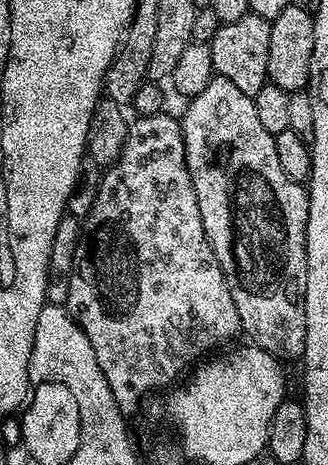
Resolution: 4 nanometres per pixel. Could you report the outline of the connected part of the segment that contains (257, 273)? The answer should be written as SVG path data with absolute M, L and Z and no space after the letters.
M213 76L210 86L202 90L202 94L191 97L187 101L188 109L182 115L182 127L184 130L184 145L186 146L186 166L194 186L194 194L198 198L198 210L202 214L202 226L206 230L206 238L218 258L218 266L222 266L222 274L226 278L226 286L230 286L230 298L234 298L234 310L238 310L238 318L243 335L248 335L255 347L266 350L271 356L287 362L295 358L303 357L306 346L306 310L304 299L306 298L306 282L308 281L308 259L306 258L306 226L308 225L308 193L304 184L296 184L290 178L286 178L286 170L282 170L278 163L278 150L276 138L266 131L258 119L258 113L254 111L252 97L242 94L234 82L230 82L221 76Z

